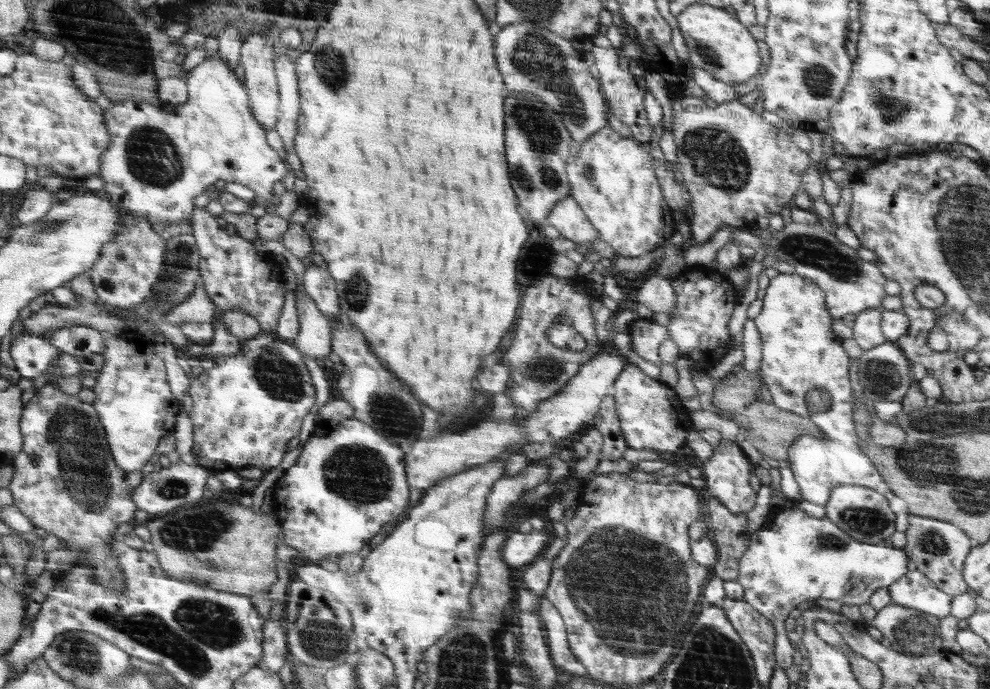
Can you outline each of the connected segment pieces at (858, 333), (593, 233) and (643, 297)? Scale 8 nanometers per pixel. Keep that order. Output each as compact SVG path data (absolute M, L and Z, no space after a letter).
M870 308L857 314L852 328L852 337L862 350L870 350L887 341L885 334L882 333L881 320L882 311L878 308Z
M570 196L553 207L553 212L545 222L554 226L562 237L575 243L593 241L600 237L597 227L589 221L585 211Z
M652 275L645 280L636 296L637 303L647 306L653 312L672 312L676 304L676 293L671 279Z

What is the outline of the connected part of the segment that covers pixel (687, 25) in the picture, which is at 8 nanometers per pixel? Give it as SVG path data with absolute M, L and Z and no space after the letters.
M705 3L694 4L685 9L677 17L677 21L688 47L688 61L692 66L704 69L714 78L729 85L746 82L760 70L762 58L754 36L750 36L746 25L732 18L724 8Z

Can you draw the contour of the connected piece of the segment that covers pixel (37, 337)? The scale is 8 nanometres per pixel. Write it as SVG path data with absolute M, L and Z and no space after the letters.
M54 330L46 333L18 331L11 343L11 356L22 377L38 378L44 372L51 371L59 358L62 349L52 342Z

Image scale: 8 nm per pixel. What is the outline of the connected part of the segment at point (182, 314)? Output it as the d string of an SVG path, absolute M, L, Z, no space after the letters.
M201 282L194 295L168 313L165 319L178 327L184 322L212 323L216 318L216 308L216 302L208 295L208 289Z

